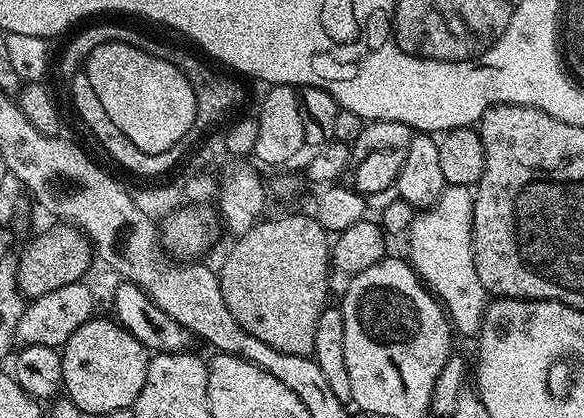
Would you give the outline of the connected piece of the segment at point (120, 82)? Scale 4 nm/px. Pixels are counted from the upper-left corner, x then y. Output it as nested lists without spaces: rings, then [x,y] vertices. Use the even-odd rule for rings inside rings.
[[[103,43],[98,45],[88,54],[88,62],[82,68],[83,74],[88,77],[88,84],[94,89],[94,93],[98,96],[98,101],[102,101],[102,106],[106,108],[106,117],[110,117],[110,121],[114,125],[118,125],[118,129],[124,134],[124,138],[135,147],[144,152],[146,155],[157,155],[163,151],[168,151],[172,147],[176,147],[182,141],[182,137],[186,137],[186,133],[196,125],[196,88],[190,85],[190,81],[182,71],[176,68],[170,61],[166,61],[162,57],[152,55],[149,51],[144,51],[141,47],[135,47],[133,43]]]

